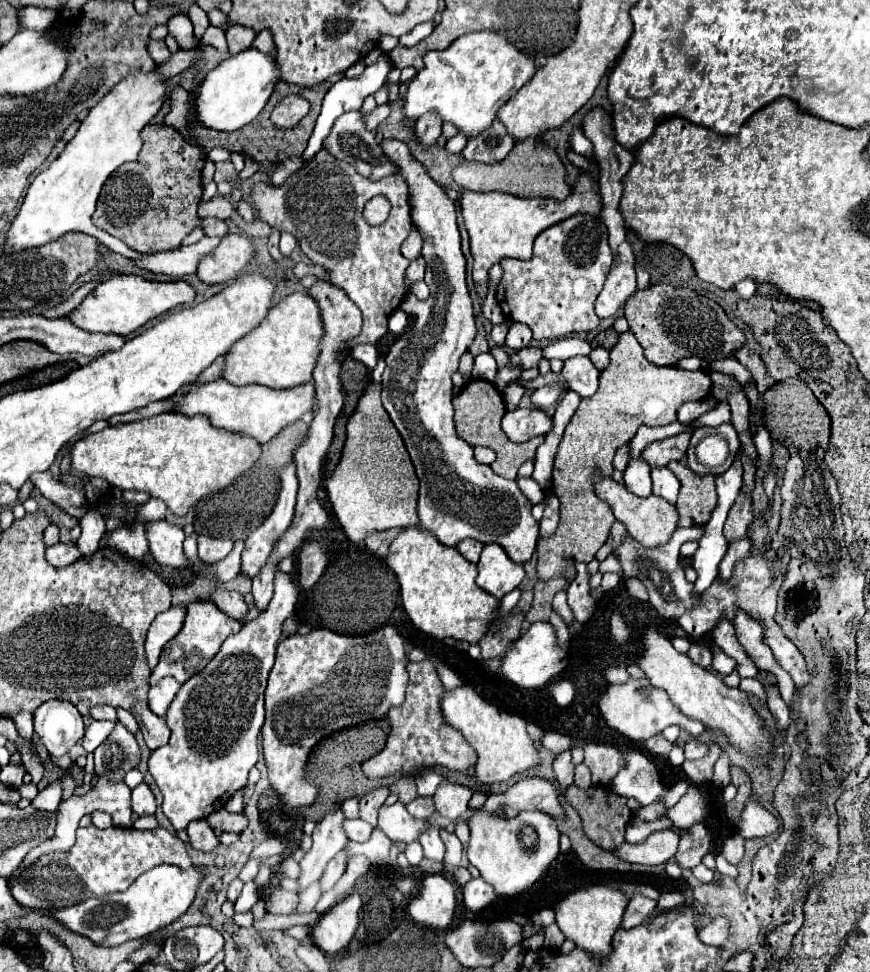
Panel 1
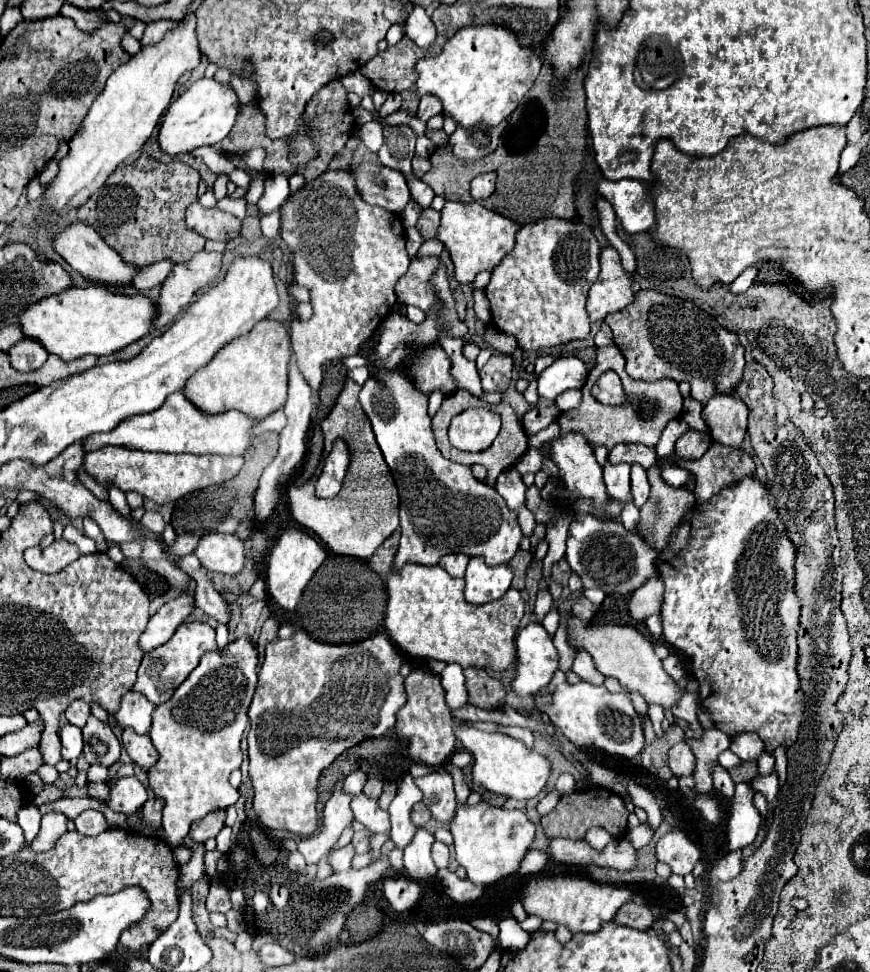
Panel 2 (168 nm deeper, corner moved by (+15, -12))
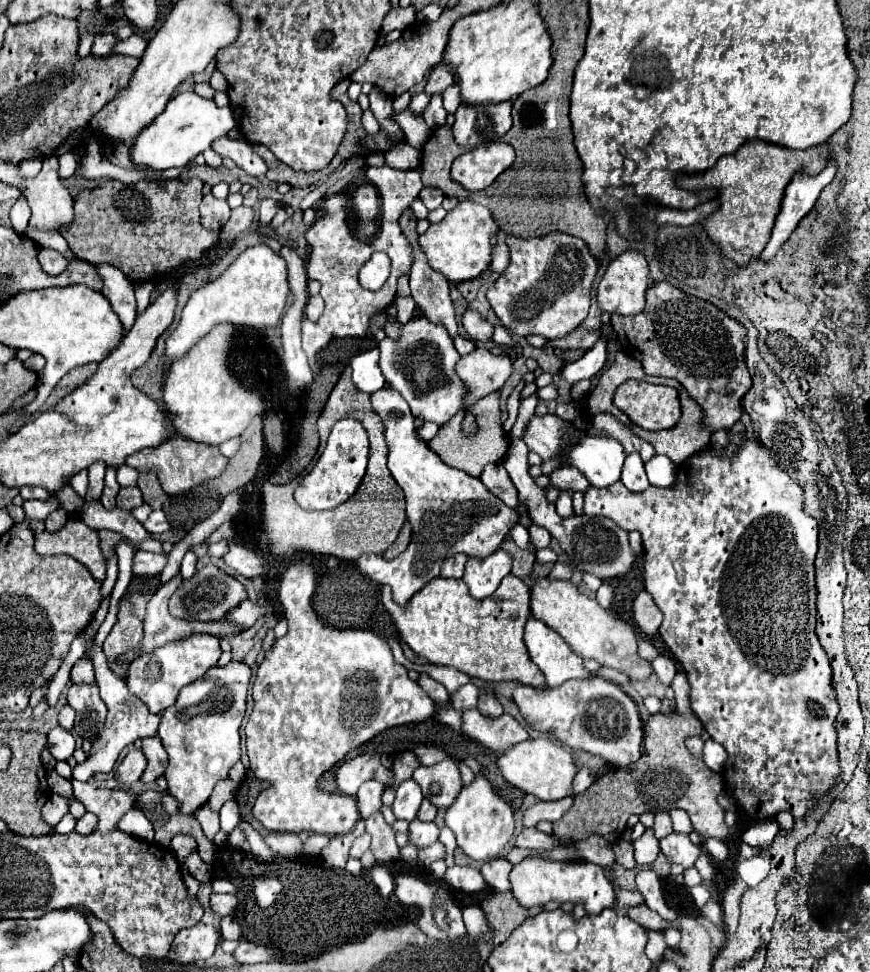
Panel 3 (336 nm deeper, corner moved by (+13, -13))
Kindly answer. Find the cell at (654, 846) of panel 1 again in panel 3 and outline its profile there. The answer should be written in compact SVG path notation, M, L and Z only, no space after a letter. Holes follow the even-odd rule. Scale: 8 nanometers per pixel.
M522 829L514 841L512 841L516 847L522 847L522 849L532 849L532 851L550 851L554 849L554 837L538 831L538 829Z

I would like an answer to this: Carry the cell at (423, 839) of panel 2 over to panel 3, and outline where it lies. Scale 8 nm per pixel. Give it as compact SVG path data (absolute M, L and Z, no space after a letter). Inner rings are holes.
M414 819L410 823L410 843L414 847L426 847L426 845L438 841L438 833L440 833L440 829L436 827L436 823L422 823L418 819Z

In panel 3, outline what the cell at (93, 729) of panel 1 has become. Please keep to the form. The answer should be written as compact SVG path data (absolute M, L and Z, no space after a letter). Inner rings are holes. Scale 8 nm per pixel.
M58 725L48 733L46 747L56 761L66 761L68 757L72 757L76 743L74 743L74 737L70 735L70 731L66 731Z

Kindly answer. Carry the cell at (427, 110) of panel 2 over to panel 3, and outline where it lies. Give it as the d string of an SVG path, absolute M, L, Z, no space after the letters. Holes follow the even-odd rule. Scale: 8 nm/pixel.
M440 61L432 71L430 71L430 75L428 75L428 83L426 83L426 91L430 93L430 95L434 95L434 93L442 93L448 85L452 85L454 83L454 73L452 73L452 69L450 69L450 65L448 63L444 63L444 61Z

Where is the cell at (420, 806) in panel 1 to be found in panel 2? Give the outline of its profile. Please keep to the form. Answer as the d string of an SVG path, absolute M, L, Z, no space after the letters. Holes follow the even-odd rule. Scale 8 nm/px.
M418 802L414 808L412 808L412 812L410 812L410 820L418 826L418 828L422 828L428 820L430 820L430 814L428 814L428 808L422 804L422 802Z

